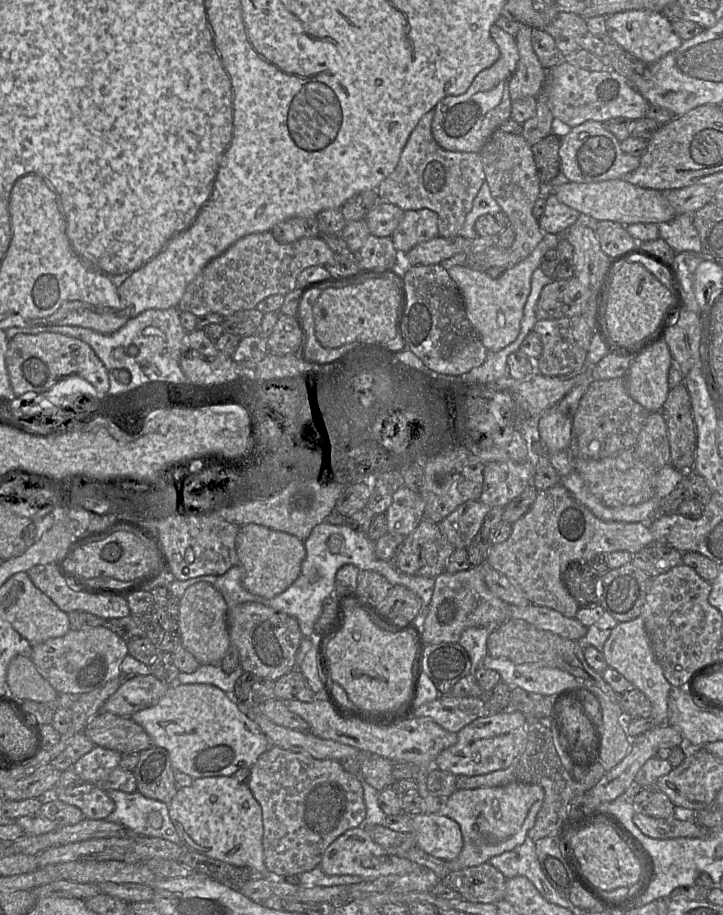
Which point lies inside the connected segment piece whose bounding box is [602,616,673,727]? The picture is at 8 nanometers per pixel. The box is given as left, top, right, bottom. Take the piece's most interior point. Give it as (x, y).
(627, 650)

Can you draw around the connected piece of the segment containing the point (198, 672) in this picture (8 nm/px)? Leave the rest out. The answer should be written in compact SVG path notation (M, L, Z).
M221 664L200 665L193 673L180 672L177 682L181 684L211 684L234 697L235 683L244 672L241 665L238 665L231 673L225 673Z

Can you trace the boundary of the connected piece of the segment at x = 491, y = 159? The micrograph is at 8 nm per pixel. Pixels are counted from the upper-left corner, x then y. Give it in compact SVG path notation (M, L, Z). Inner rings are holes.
M497 129L480 151L480 156L491 195L507 216L508 225L515 231L515 239L512 246L507 249L495 245L477 254L461 254L440 263L447 270L453 265L466 265L480 272L486 272L491 267L510 268L527 258L545 237L538 220L532 214L533 205L540 196L541 181L531 146L522 134Z

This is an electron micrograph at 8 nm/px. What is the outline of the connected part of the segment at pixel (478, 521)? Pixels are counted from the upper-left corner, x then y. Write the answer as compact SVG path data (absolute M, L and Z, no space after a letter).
M470 500L450 513L438 526L454 548L467 548L480 532L491 507L478 500Z

